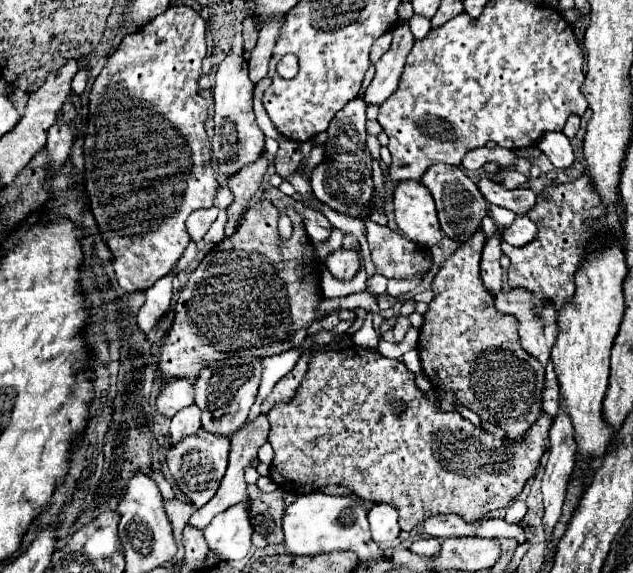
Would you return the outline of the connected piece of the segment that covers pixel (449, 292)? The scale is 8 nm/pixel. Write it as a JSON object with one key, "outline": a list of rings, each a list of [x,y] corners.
{"outline":[[[478,229],[470,241],[460,245],[450,259],[446,259],[432,281],[434,299],[428,303],[428,311],[424,313],[424,325],[420,329],[418,351],[422,359],[422,371],[434,385],[434,389],[444,391],[444,397],[438,399],[440,411],[456,411],[456,403],[478,413],[482,421],[504,429],[506,439],[518,441],[524,439],[526,431],[536,423],[542,415],[542,391],[546,387],[544,365],[536,361],[530,353],[520,349],[518,321],[516,317],[508,317],[494,307],[494,295],[484,287],[480,277],[480,255],[484,247],[484,233]]]}

